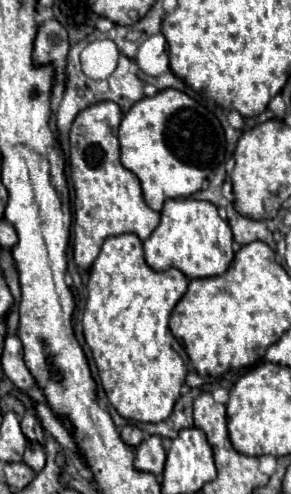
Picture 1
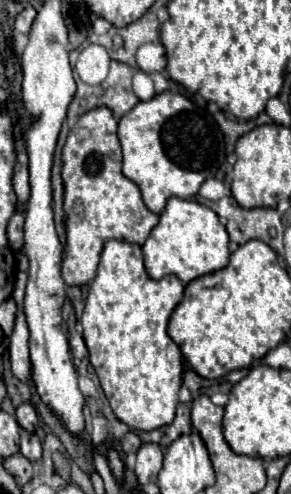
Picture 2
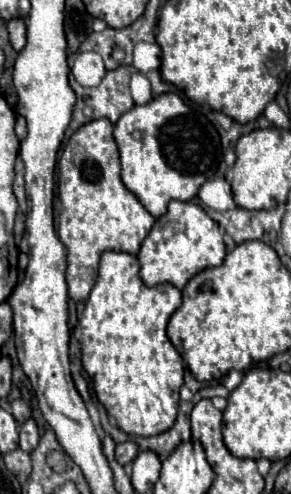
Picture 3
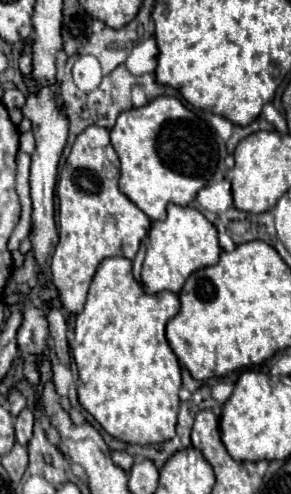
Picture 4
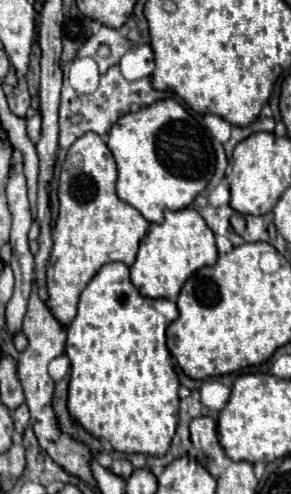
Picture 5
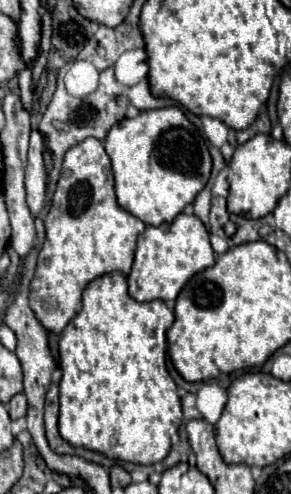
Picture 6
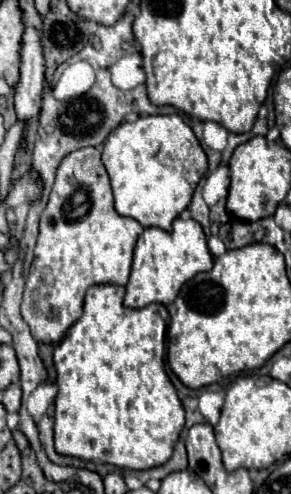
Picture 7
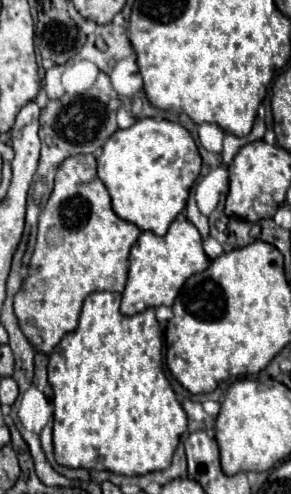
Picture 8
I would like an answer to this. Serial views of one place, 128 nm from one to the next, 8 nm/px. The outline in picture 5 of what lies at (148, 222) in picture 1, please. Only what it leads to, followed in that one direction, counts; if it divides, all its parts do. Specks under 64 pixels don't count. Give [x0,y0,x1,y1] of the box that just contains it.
[48,132,148,324]

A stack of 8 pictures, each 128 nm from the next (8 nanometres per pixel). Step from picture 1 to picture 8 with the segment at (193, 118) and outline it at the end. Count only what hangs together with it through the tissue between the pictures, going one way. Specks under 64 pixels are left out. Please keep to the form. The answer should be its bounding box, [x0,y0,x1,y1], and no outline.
[98,118,202,236]

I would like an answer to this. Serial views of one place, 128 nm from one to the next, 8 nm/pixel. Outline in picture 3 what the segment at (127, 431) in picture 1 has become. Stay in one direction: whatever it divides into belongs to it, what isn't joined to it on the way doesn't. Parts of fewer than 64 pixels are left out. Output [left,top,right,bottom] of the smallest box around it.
[116,442,138,466]

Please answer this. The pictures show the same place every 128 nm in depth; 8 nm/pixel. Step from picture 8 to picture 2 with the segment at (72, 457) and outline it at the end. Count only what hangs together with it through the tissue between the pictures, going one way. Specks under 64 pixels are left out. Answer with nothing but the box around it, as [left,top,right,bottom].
[80,240,184,430]

